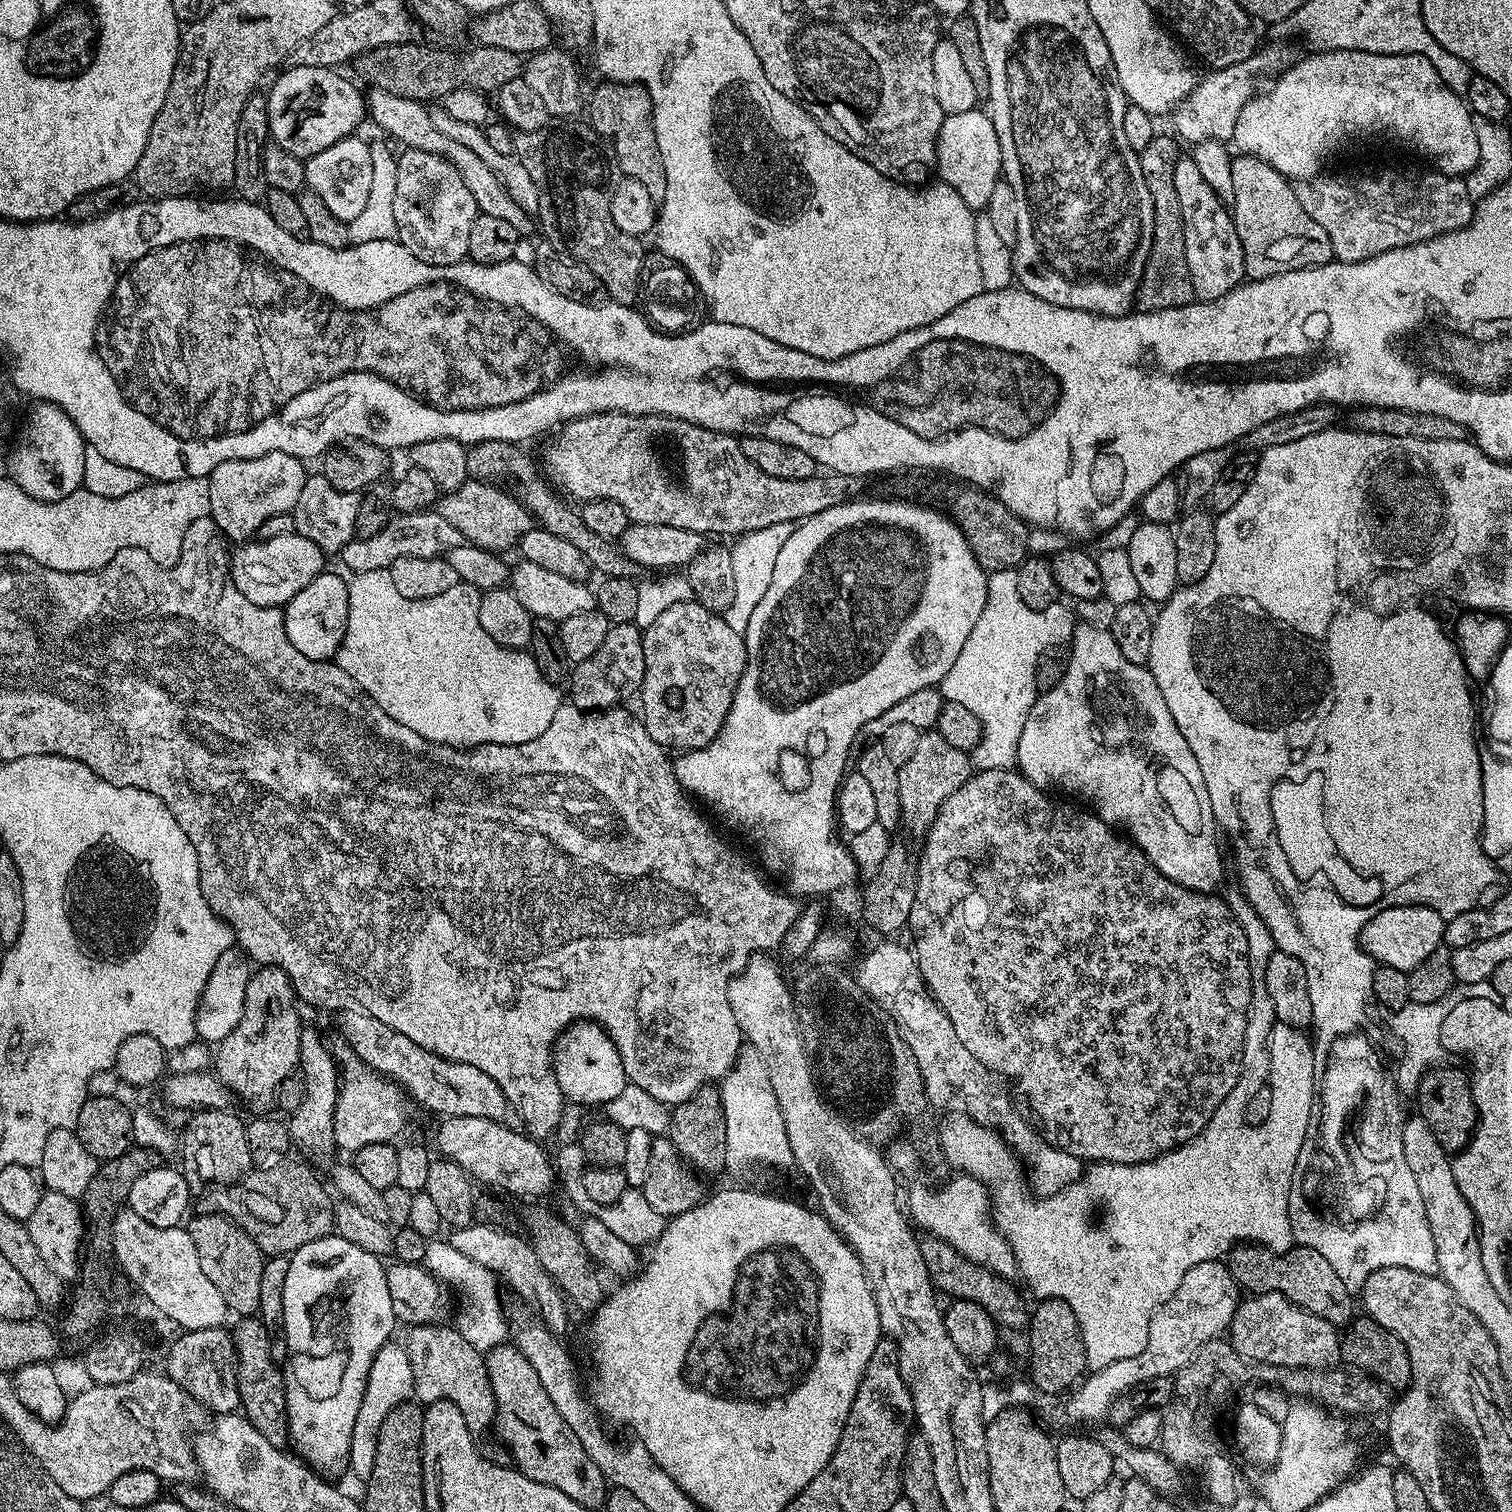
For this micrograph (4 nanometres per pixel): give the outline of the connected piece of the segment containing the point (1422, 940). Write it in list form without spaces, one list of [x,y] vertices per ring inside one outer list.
[[[1405,902],[1397,908],[1387,908],[1374,914],[1374,918],[1370,918],[1370,922],[1366,922],[1360,931],[1359,942],[1377,965],[1385,964],[1396,972],[1409,973],[1426,958],[1430,958],[1436,948],[1441,947],[1445,923],[1435,910]]]

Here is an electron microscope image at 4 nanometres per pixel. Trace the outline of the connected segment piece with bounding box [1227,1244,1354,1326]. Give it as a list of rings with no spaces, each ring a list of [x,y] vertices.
[[[1240,1244],[1228,1254],[1227,1266],[1236,1283],[1245,1291],[1256,1294],[1280,1292],[1301,1308],[1337,1326],[1347,1325],[1353,1317],[1352,1293],[1318,1250],[1296,1244],[1279,1254],[1263,1245]]]

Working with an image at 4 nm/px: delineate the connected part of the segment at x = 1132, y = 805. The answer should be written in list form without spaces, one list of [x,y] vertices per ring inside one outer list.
[[[1080,622],[1080,625],[1075,625],[1074,631],[1070,636],[1070,655],[1068,658],[1068,673],[1062,678],[1062,682],[1058,682],[1058,686],[1054,686],[1049,692],[1042,692],[1037,695],[1035,704],[1032,705],[1030,714],[1026,718],[1026,726],[1022,726],[1022,738],[1018,738],[1018,754],[1016,755],[1016,764],[1019,771],[1023,772],[1026,779],[1032,784],[1039,784],[1041,786],[1049,786],[1048,784],[1061,784],[1068,792],[1081,792],[1086,799],[1092,800],[1091,807],[1094,809],[1095,815],[1099,816],[1101,820],[1105,820],[1109,826],[1117,826],[1116,824],[1125,824],[1128,827],[1127,835],[1131,837],[1137,848],[1141,852],[1148,855],[1148,861],[1150,861],[1154,867],[1161,872],[1166,878],[1170,878],[1175,884],[1181,884],[1184,888],[1189,888],[1191,892],[1202,892],[1205,894],[1212,894],[1217,891],[1216,887],[1220,884],[1220,879],[1224,876],[1224,864],[1220,861],[1220,848],[1216,845],[1216,832],[1218,833],[1218,825],[1216,823],[1216,815],[1212,813],[1212,803],[1210,802],[1210,794],[1208,793],[1208,787],[1204,781],[1204,775],[1202,770],[1198,766],[1198,762],[1194,758],[1194,754],[1190,750],[1190,746],[1186,742],[1186,738],[1182,734],[1182,730],[1178,730],[1178,726],[1174,722],[1174,718],[1170,714],[1170,706],[1166,706],[1166,698],[1162,698],[1162,690],[1158,690],[1156,685],[1156,677],[1153,673],[1149,672],[1147,667],[1140,662],[1129,662],[1126,658],[1126,652],[1118,650],[1118,642],[1114,642],[1111,631],[1107,628],[1102,628],[1098,625],[1094,625],[1087,622]]]

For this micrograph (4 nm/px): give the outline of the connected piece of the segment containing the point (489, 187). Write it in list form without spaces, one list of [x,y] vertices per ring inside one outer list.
[[[372,90],[366,96],[367,115],[370,120],[372,116],[373,122],[382,131],[389,132],[396,140],[401,140],[405,149],[437,152],[439,156],[449,160],[455,166],[456,171],[462,174],[464,184],[470,190],[480,212],[491,214],[494,218],[502,218],[504,221],[510,222],[510,226],[514,226],[514,230],[518,230],[521,234],[528,234],[532,228],[530,216],[524,212],[522,206],[518,206],[518,203],[508,196],[507,190],[488,169],[486,162],[482,162],[482,158],[478,158],[478,154],[474,154],[474,150],[470,150],[467,144],[452,140],[445,132],[438,130],[434,123],[433,113],[428,113],[424,108],[427,107],[419,100],[411,100],[389,92]]]

